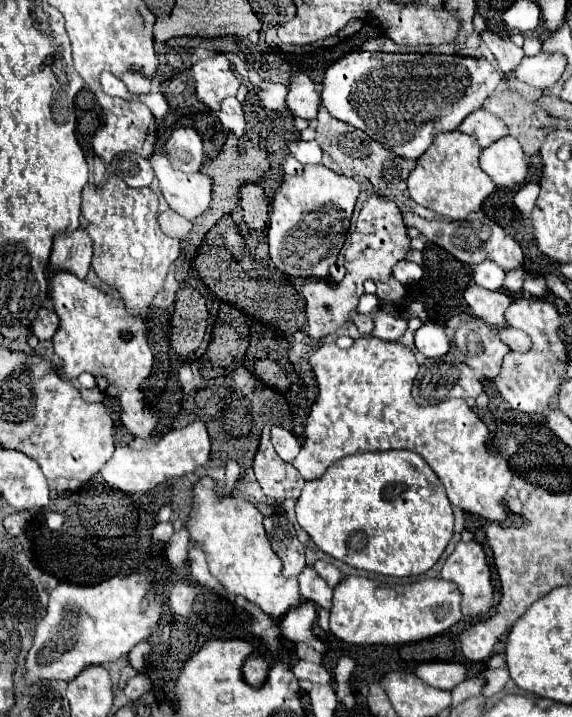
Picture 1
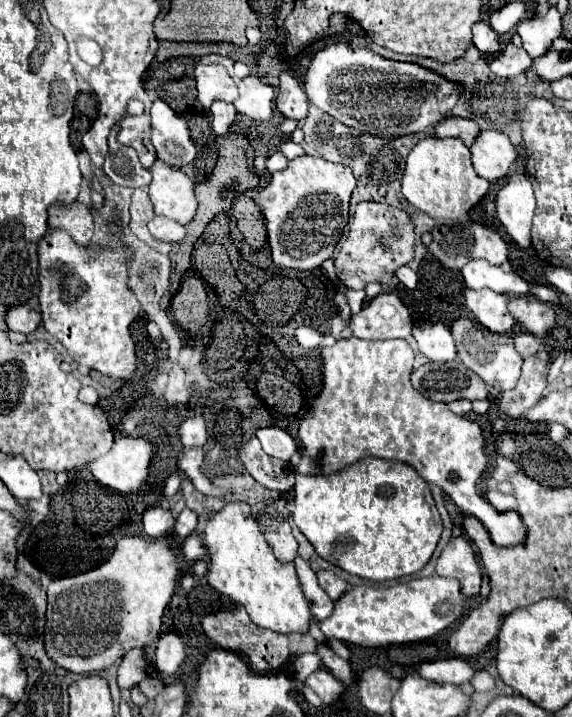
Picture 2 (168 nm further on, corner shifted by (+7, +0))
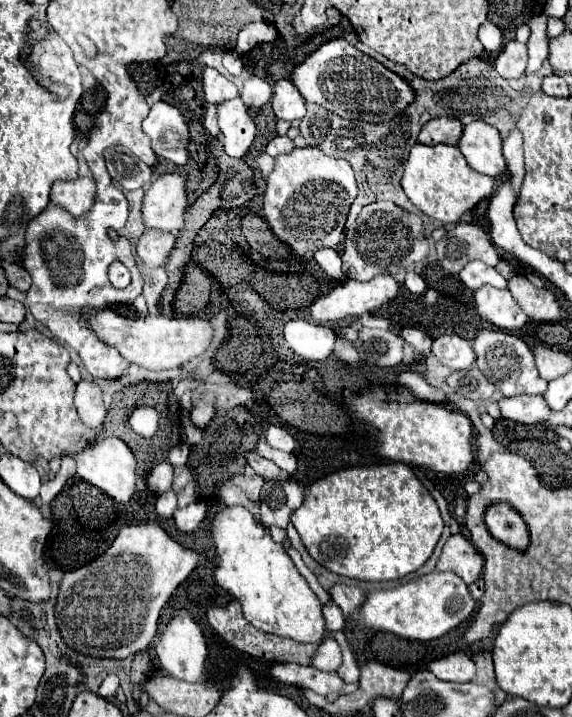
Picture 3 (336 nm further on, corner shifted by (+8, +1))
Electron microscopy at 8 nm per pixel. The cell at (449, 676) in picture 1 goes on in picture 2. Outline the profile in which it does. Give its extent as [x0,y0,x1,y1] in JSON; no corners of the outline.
[418,658,474,684]

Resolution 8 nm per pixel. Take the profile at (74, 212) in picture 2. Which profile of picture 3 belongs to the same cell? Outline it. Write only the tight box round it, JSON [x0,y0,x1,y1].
[51,177,93,217]

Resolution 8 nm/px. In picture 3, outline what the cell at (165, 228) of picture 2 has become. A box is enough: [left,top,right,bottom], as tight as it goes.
[135,229,175,267]

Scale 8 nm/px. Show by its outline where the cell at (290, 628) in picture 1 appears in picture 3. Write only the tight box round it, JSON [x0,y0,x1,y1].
[335,633,359,683]

